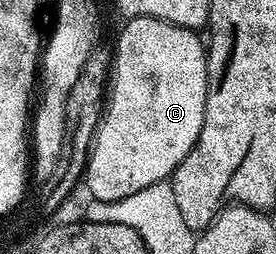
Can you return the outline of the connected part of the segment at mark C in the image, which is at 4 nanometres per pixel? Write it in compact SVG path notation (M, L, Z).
M132 17L126 24L113 48L109 100L95 131L85 170L85 181L97 201L125 199L125 195L137 195L137 191L145 191L153 183L167 181L197 143L205 115L207 49L204 42L199 42L200 34L156 17Z

